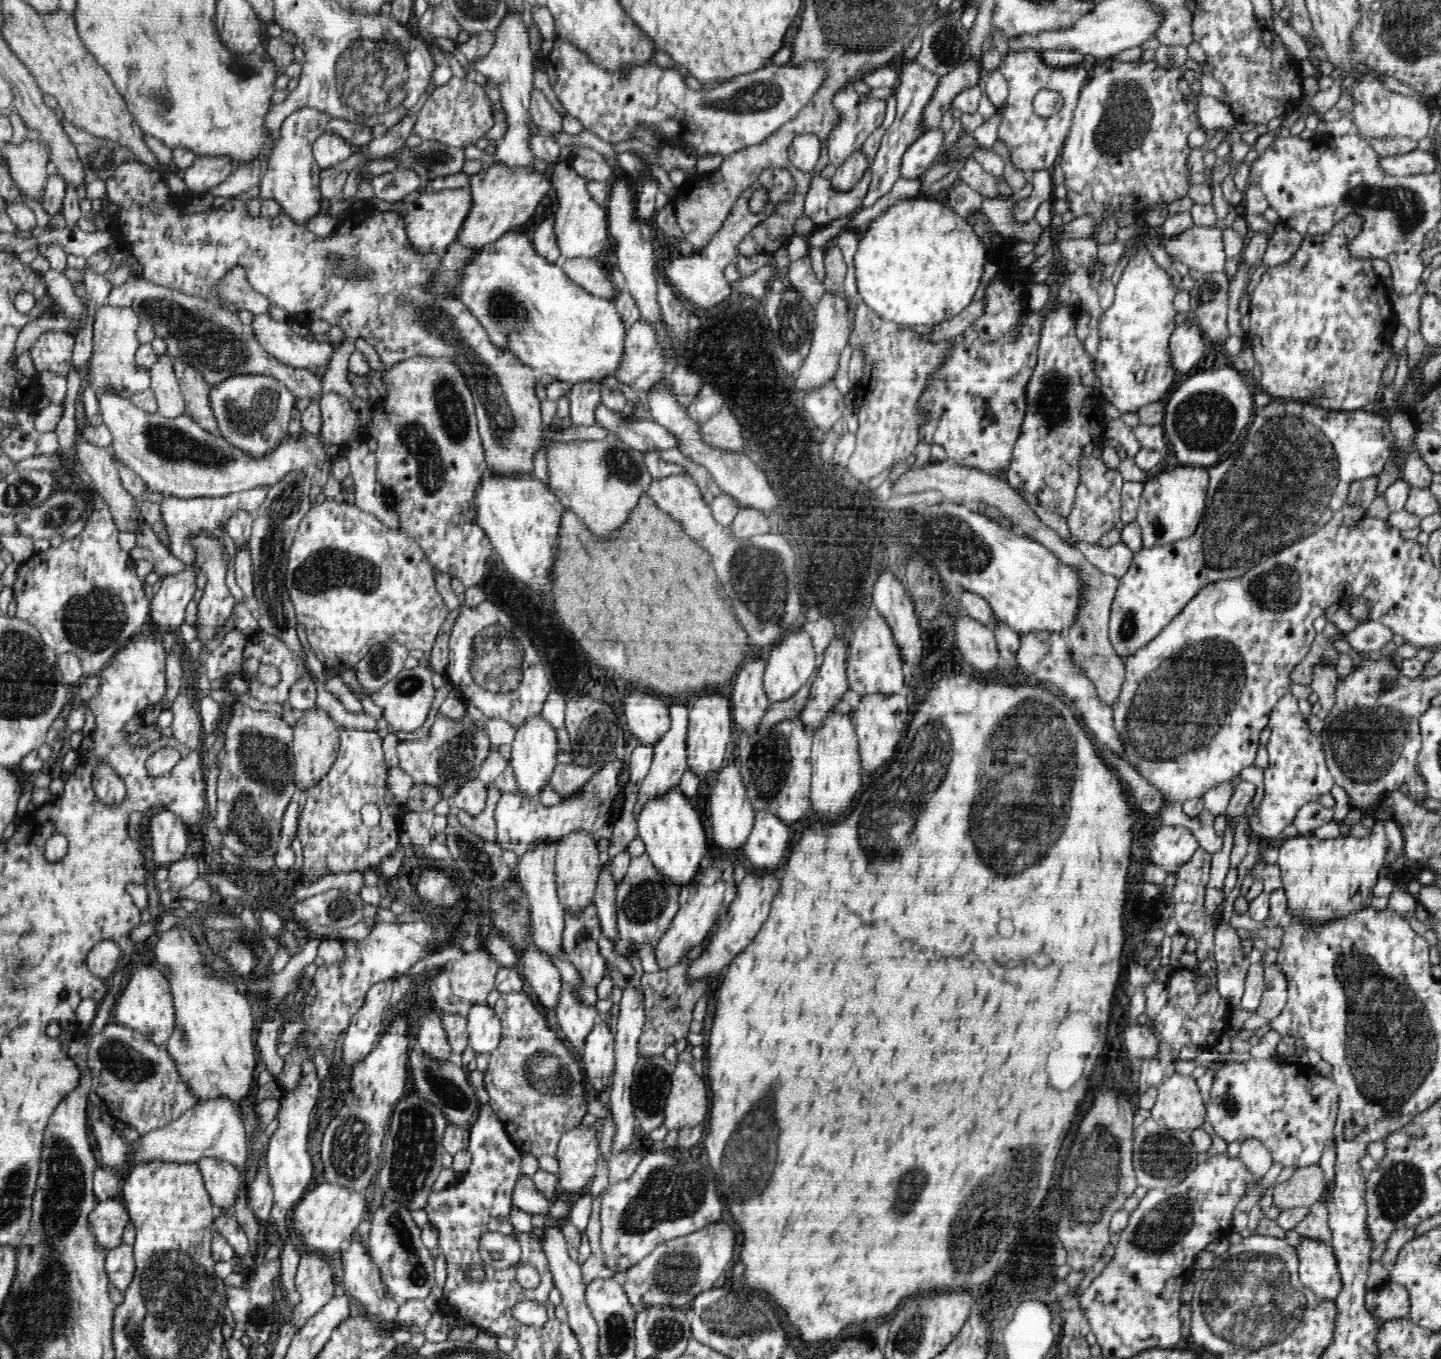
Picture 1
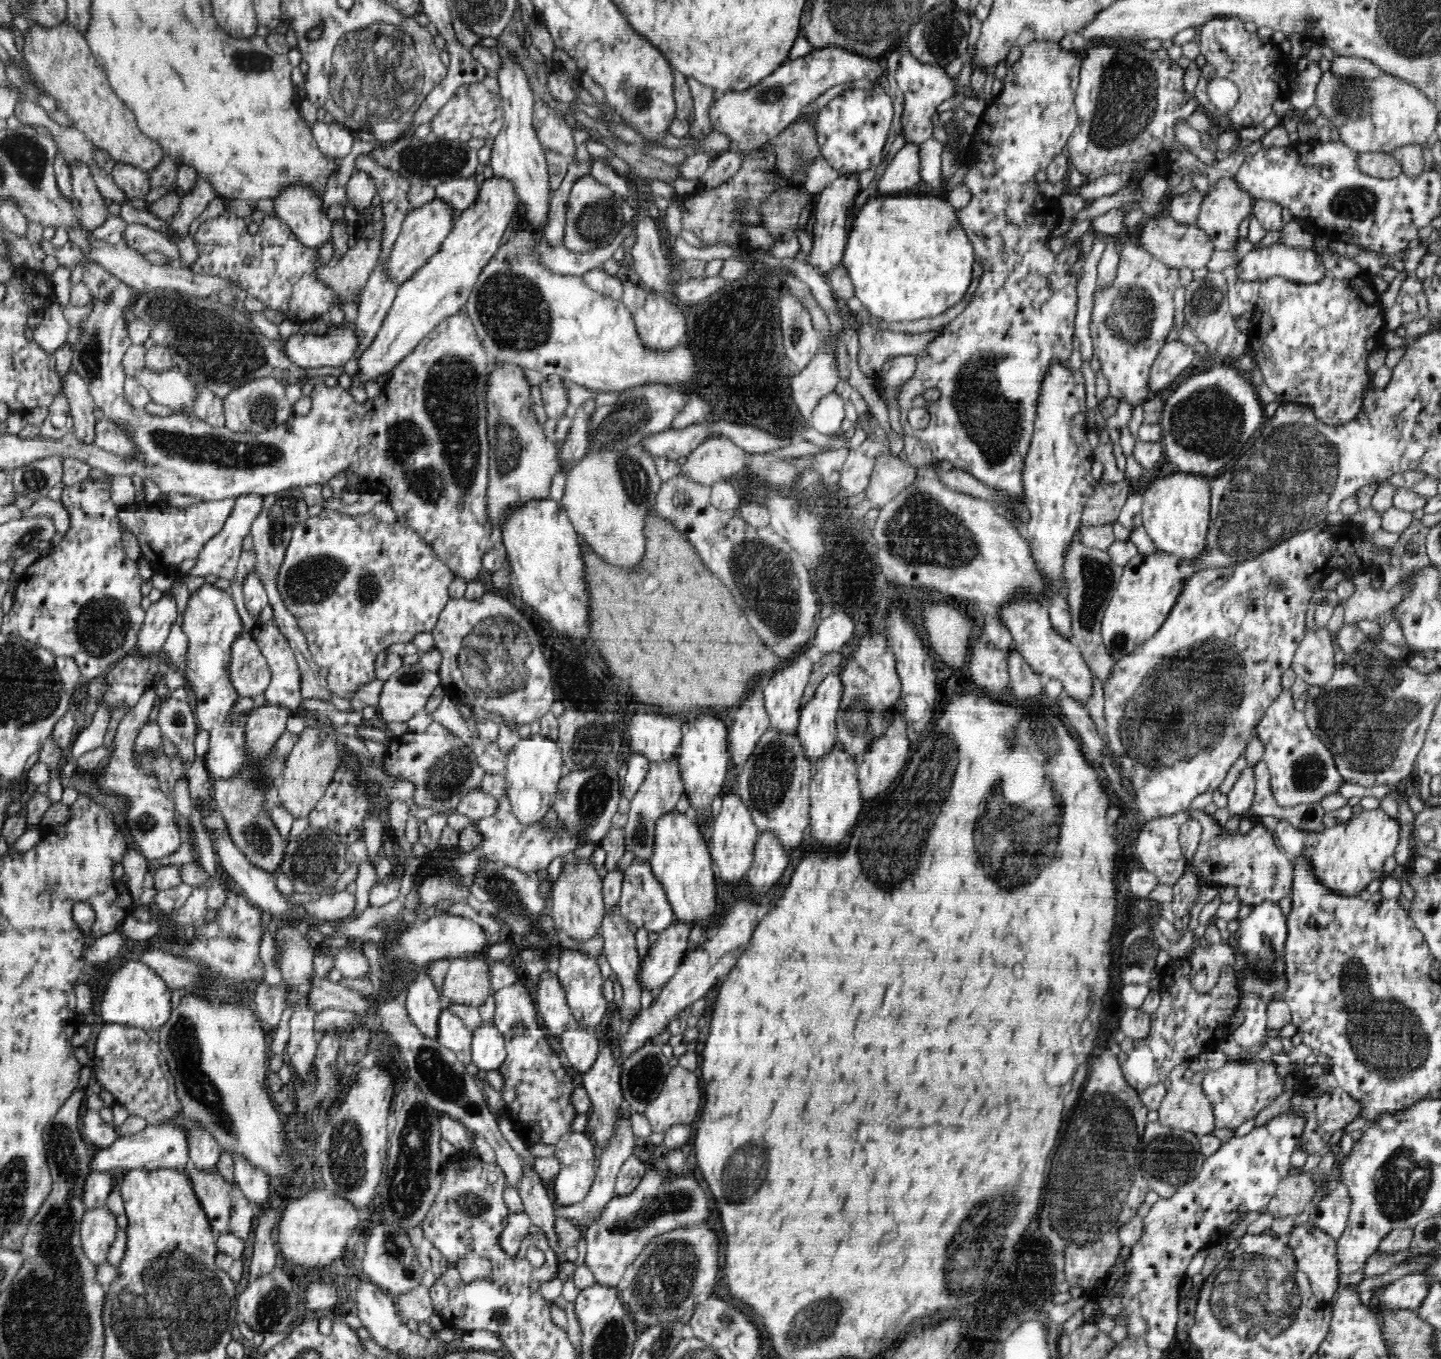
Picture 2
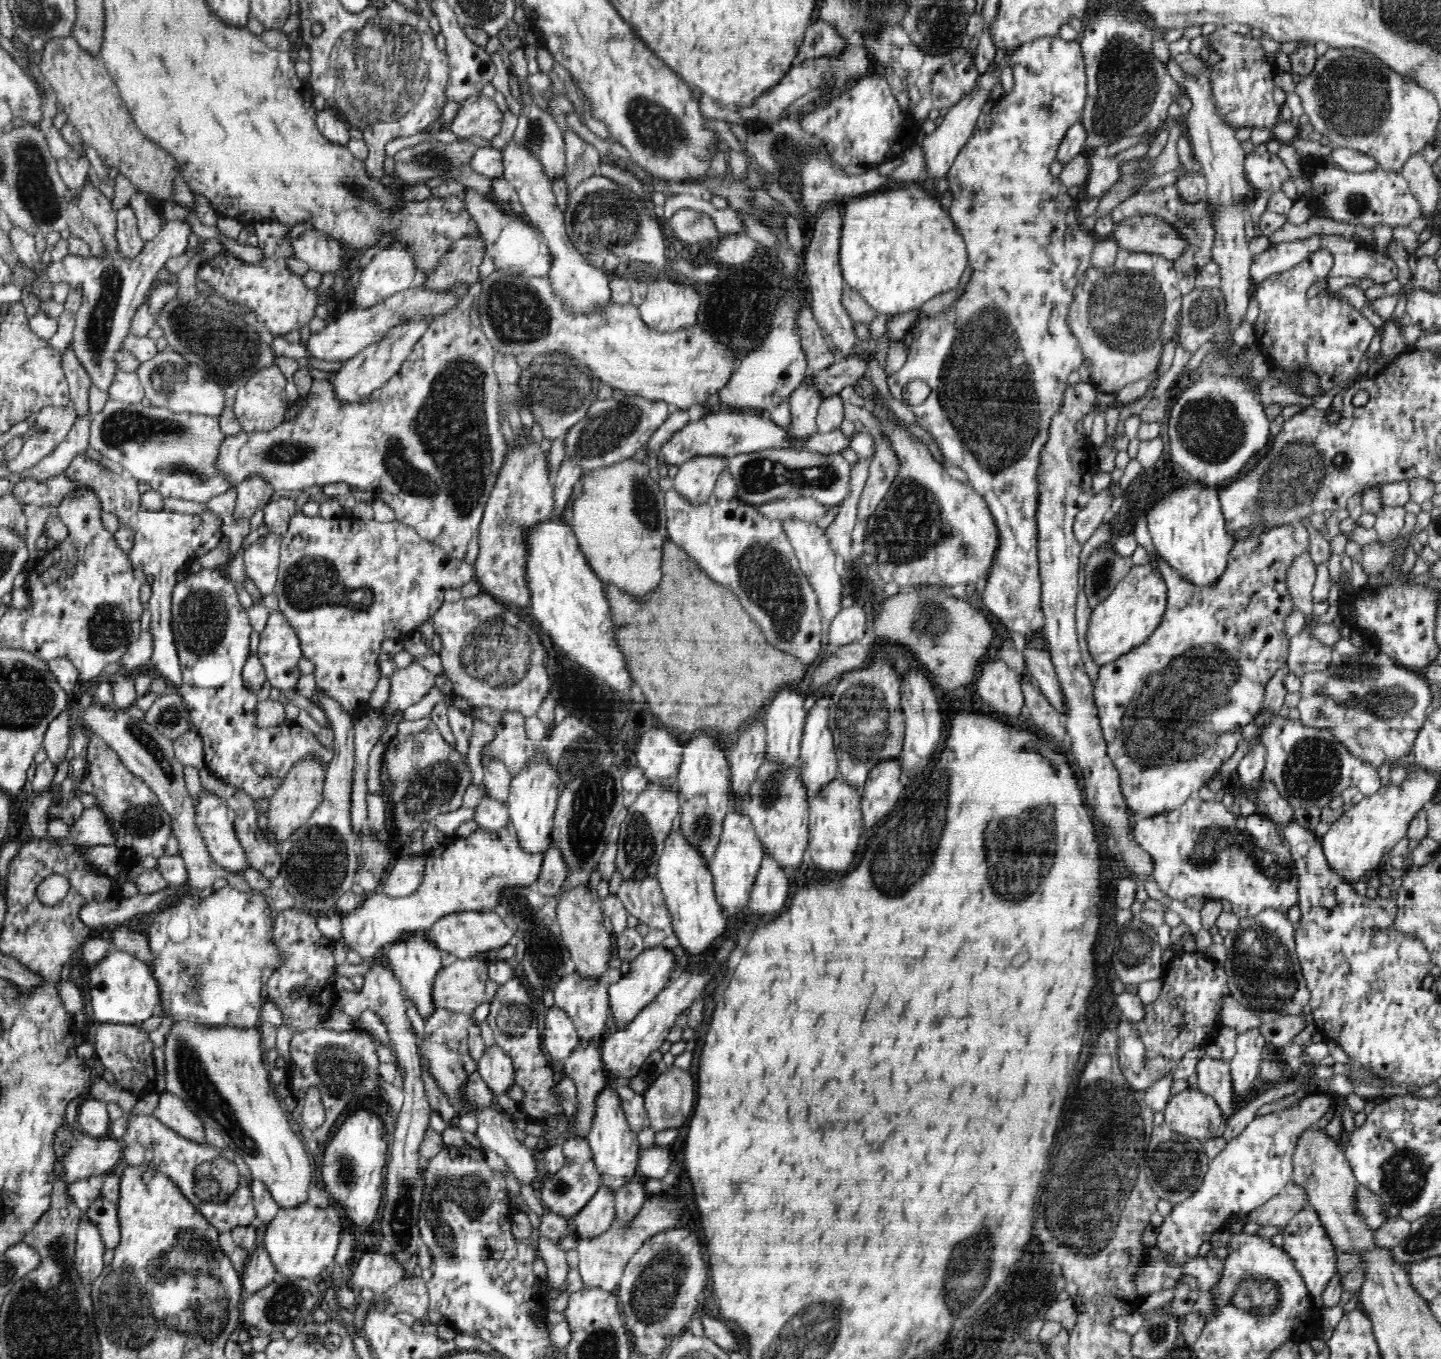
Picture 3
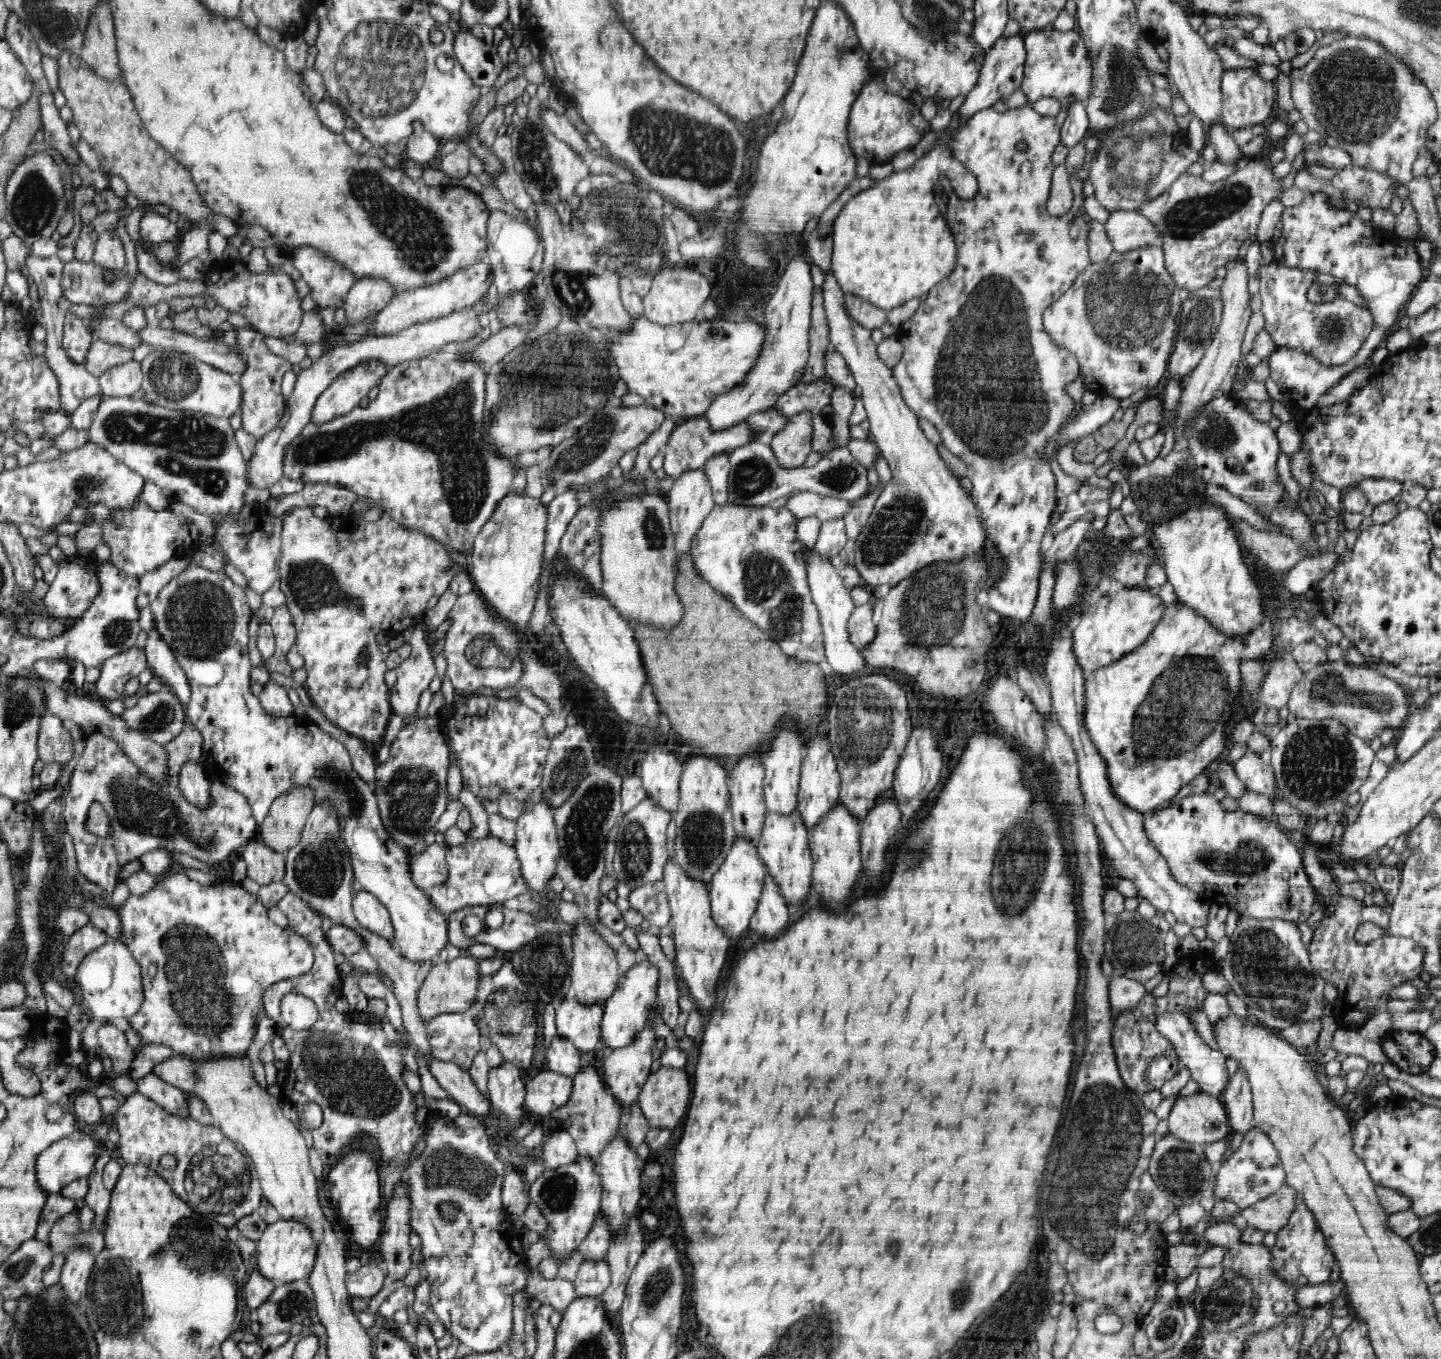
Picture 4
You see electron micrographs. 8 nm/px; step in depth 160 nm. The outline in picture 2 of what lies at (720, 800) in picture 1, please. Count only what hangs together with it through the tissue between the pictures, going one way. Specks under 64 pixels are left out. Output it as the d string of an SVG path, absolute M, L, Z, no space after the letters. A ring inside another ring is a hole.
M725 792L724 796L721 796L720 808L712 824L712 852L710 852L711 859L716 862L715 866L718 866L720 878L724 882L740 882L747 875L754 858L753 852L759 833L740 795L736 792Z

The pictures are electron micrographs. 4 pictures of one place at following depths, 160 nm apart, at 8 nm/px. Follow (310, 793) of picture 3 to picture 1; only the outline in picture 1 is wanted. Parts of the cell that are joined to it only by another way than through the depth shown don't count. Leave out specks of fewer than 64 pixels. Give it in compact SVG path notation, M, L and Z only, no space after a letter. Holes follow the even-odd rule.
M314 706L312 709L304 711L295 727L293 727L293 776L296 783L296 790L308 790L331 769L335 763L339 749L339 725L326 711Z

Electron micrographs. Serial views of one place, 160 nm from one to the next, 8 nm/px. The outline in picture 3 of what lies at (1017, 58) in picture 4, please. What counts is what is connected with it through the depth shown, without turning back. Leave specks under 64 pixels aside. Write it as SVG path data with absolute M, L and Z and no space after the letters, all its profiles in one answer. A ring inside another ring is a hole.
M994 68L980 74L975 87L976 90L973 89L970 96L966 95L966 98L959 104L954 104L950 109L947 109L942 124L934 130L933 134L926 135L924 141L920 144L924 149L924 170L928 171L928 176L939 179L946 176L947 172L952 168L957 154L972 137L978 118L981 115L982 104L988 102L986 98L990 100L990 90L998 82L998 70L994 74L992 72L994 72ZM921 180L890 181L890 188L843 202L846 211L842 217L839 263L845 283L856 289L877 314L900 315L914 308L919 310L934 296L956 288L968 266L968 251L964 237L944 208L920 187Z

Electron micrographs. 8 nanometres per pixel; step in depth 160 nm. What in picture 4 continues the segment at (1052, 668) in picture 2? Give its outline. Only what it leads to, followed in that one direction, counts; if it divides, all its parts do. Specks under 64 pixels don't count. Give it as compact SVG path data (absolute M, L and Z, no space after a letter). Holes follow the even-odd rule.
M1051 25L1044 29L1028 32L1024 37L1024 48L1027 49L1027 56L1026 64L1024 64L1024 82L1021 90L1024 91L1028 103L1023 108L1008 109L1002 114L990 107L974 112L964 125L956 128L957 132L953 135L953 140L950 142L950 149L952 149L954 158L960 161L977 178L978 193L972 199L962 199L956 194L954 188L952 188L949 179L942 176L939 177L948 197L948 210L945 220L953 232L954 241L956 241L956 266L952 268L952 273L949 273L942 282L938 282L928 292L928 300L920 303L917 311L896 329L894 338L902 344L904 352L902 352L900 362L891 368L900 387L901 395L905 403L910 407L910 410L913 410L918 418L926 418L928 422L931 422L934 428L941 434L941 440L946 445L946 448L952 454L966 461L967 477L972 482L971 497L975 500L976 509L978 509L982 517L983 525L987 530L987 538L994 545L994 549L1000 551L1000 555L1004 557L1004 562L1006 562L1006 570L1002 574L1002 580L999 580L987 590L985 606L987 609L997 612L1001 616L1018 620L1018 622L1030 620L1036 605L1037 592L1039 591L1038 578L1041 576L1042 564L1042 557L1040 555L1041 542L1044 532L1046 532L1046 528L1050 524L1050 516L1052 516L1057 503L1056 480L1054 479L1050 463L1042 452L1044 452L1044 446L1050 442L1050 438L1056 434L1066 421L1068 422L1070 418L1074 417L1076 411L1080 408L1074 403L1074 399L1066 393L1066 384L1074 382L1081 374L1079 362L1068 349L1057 346L1048 332L1045 331L1043 327L1043 314L1049 306L1052 306L1072 286L1075 278L1091 264L1088 248L1089 219L1085 215L1078 214L1086 198L1083 192L1083 181L1077 178L1070 178L1073 205L1071 210L1066 214L1062 214L1062 216L1051 215L1047 211L1047 201L1050 195L1054 170L1052 154L1054 154L1056 146L1061 142L1061 129L1071 106L1069 97L1076 97L1085 106L1091 92L1093 76L1090 54L1081 34L1075 29L1061 32L1054 29ZM1041 98L1055 98L1060 101L1061 109L1059 113L1056 116L1044 116L1034 111L1033 103ZM1020 142L1026 143L1025 150L1018 149Z

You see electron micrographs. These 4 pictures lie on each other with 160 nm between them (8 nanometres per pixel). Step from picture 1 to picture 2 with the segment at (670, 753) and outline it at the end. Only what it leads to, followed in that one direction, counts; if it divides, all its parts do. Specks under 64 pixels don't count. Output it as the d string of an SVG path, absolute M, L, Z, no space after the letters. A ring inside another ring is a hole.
M676 750L675 756L671 758L671 762L660 762L650 766L638 792L634 794L632 800L629 800L628 822L623 828L625 833L624 850L633 852L634 859L649 862L654 852L658 820L674 809L680 796L684 794L684 783L681 779L680 765L678 765L678 750Z

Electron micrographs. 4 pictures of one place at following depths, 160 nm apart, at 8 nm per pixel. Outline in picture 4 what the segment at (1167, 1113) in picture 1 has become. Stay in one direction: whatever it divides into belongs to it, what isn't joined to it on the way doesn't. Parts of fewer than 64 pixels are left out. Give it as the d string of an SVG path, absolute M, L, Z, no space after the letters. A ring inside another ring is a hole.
M1207 1093L1177 1098L1167 1119L1170 1133L1198 1146L1231 1136L1226 1107Z

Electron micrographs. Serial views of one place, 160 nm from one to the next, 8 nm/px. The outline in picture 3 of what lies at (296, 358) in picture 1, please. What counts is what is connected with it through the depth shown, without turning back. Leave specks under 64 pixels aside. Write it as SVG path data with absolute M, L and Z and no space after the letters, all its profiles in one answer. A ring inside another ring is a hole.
M459 281L452 284L452 288L446 289L423 288L421 283L416 283L408 290L396 292L370 308L352 308L339 317L329 319L322 330L310 335L306 350L312 358L344 363L362 349L380 342L392 327L399 326L400 323L412 322L414 319L426 319L430 322L439 318L454 308L467 295L469 288L467 284L459 284Z

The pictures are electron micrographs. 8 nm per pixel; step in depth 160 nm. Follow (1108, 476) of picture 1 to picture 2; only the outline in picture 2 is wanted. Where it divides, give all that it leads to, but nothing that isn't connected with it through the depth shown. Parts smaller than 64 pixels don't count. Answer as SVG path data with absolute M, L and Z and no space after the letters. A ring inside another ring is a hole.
M1126 478L1115 483L1098 479L1094 495L1088 499L1086 508L1082 510L1080 529L1109 529L1118 521L1117 518L1127 496L1131 493L1131 488L1132 484ZM1084 526L1088 528L1083 528Z

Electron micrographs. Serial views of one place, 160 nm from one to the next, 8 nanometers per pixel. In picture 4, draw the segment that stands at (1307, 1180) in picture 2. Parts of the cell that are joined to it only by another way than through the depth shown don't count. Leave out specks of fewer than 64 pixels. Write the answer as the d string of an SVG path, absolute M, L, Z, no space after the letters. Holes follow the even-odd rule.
M1284 1184L1278 1192L1244 1208L1242 1216L1248 1226L1267 1232L1278 1232L1296 1208L1297 1192Z

